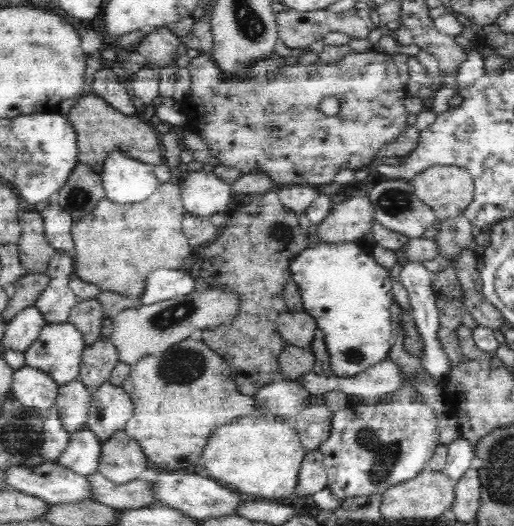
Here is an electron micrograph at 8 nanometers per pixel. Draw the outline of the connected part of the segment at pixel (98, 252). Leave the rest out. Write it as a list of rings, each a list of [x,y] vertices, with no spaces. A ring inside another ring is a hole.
[[[170,181],[162,183],[149,198],[133,204],[115,204],[108,198],[101,198],[94,206],[93,212],[73,224],[74,275],[98,286],[102,291],[139,299],[149,272],[157,268],[180,269],[185,264],[191,252],[189,248],[192,247],[182,230],[181,220],[185,214],[186,210],[180,197],[180,185]]]

